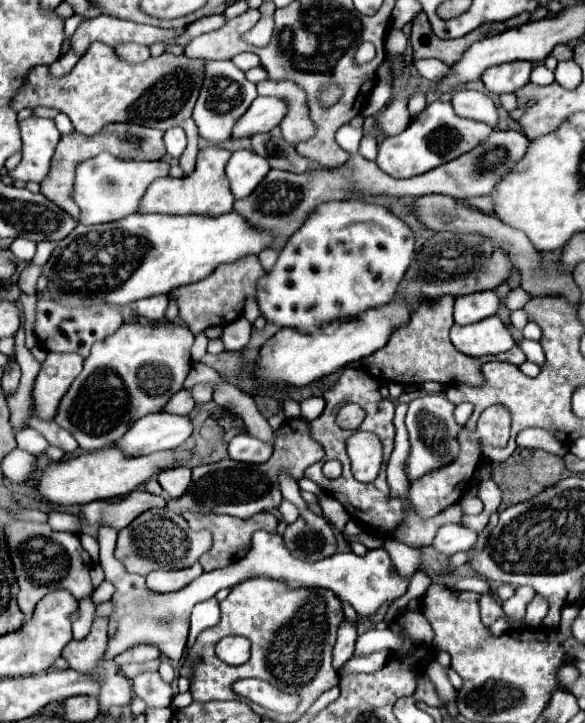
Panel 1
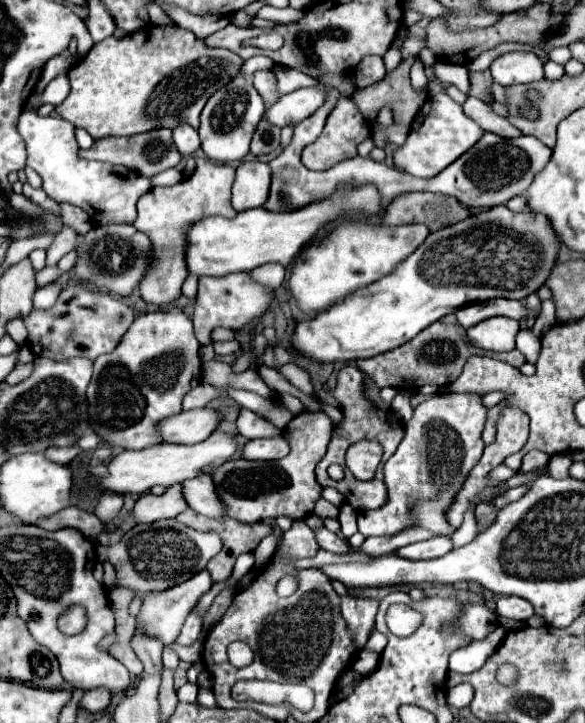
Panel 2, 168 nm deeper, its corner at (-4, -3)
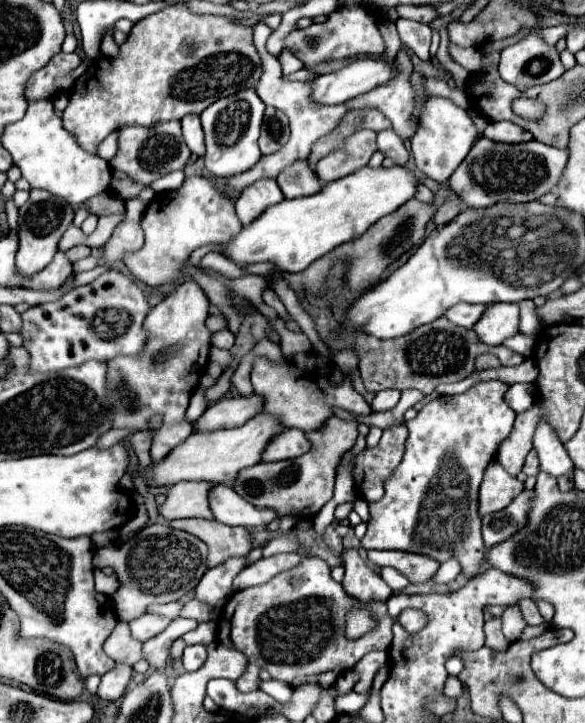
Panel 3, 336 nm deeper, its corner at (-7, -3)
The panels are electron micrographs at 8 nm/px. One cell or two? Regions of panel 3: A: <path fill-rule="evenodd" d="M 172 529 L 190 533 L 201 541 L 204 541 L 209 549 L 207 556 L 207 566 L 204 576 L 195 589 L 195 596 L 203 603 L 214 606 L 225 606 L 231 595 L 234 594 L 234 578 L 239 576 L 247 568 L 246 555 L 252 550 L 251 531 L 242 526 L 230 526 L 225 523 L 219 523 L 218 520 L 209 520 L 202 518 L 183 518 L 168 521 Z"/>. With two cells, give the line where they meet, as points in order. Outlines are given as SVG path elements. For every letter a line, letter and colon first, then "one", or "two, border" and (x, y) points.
A: two, border (245, 556), (231, 556), (222, 564), (209, 568)

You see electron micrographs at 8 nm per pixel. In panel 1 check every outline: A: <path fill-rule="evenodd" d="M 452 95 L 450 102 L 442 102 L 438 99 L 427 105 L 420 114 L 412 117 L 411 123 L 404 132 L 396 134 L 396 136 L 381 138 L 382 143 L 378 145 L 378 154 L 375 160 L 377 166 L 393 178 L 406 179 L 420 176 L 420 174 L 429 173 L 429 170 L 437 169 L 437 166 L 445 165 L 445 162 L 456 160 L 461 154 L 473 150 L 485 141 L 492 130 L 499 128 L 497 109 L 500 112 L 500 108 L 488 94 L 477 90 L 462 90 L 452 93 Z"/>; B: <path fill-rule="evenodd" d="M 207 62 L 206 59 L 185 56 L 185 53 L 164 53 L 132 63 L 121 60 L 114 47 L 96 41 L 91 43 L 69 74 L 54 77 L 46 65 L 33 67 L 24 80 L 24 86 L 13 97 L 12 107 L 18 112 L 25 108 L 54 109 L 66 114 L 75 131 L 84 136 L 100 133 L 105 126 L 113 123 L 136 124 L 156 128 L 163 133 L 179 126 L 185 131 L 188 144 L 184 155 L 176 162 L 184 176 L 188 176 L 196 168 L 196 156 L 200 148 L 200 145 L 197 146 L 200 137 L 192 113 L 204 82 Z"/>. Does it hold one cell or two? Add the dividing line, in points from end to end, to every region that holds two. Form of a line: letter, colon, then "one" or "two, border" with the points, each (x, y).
A: two, border (449, 103), (460, 117), (483, 121), (493, 129)
B: one

